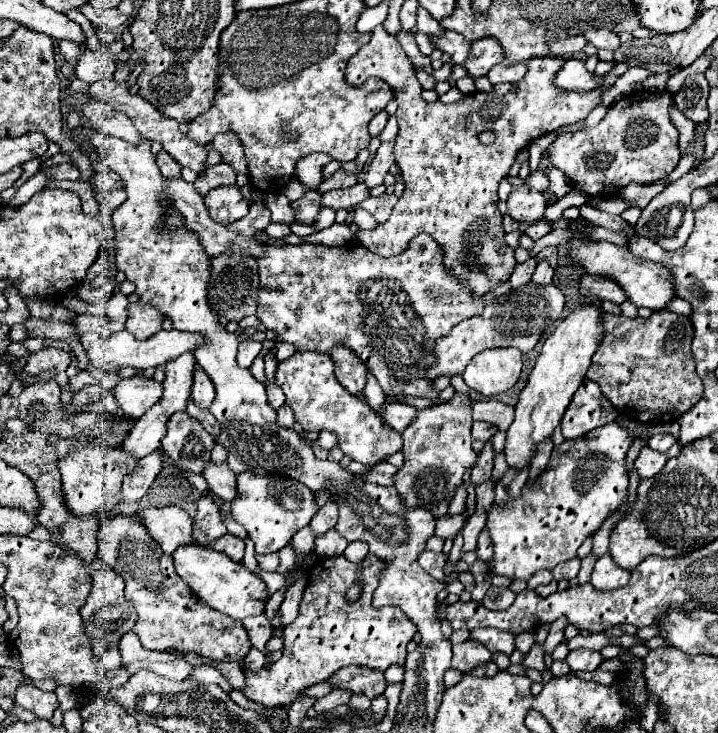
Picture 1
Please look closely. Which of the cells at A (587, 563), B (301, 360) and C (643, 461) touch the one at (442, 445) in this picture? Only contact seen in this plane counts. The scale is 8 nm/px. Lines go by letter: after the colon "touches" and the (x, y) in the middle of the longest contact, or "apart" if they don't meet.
A: apart
B: touches (401, 441)
C: apart

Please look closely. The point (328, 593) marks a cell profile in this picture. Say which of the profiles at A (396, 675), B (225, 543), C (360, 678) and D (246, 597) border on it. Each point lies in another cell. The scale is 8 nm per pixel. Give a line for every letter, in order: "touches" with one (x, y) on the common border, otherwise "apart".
A: touches (393, 663)
B: apart
C: touches (356, 665)
D: apart

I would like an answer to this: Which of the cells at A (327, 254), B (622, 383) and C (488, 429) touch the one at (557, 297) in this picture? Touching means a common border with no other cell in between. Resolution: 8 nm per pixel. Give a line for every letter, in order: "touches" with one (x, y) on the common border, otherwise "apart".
A: touches (455, 325)
B: apart
C: apart

